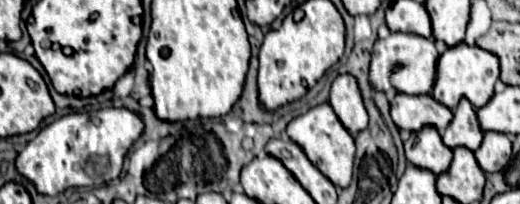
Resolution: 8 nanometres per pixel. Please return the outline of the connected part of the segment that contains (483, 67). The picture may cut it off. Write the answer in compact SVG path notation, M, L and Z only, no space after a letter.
M458 43L454 47L448 47L438 57L432 97L450 109L454 109L458 105L460 97L466 97L476 109L480 109L494 95L494 83L498 81L498 77L500 77L500 65L498 65L498 57L494 53L490 53L482 47L470 47L466 43Z

